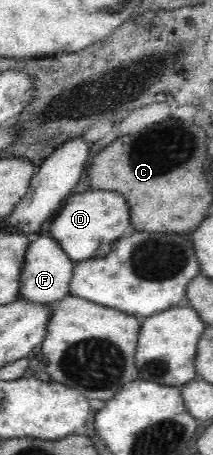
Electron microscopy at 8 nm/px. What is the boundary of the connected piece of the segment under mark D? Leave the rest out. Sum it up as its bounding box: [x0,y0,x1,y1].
[45,190,131,264]

